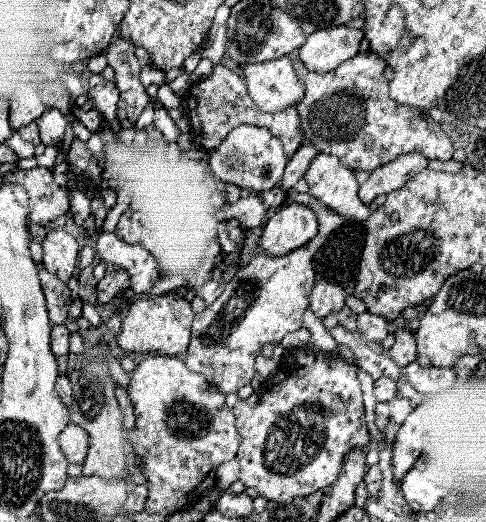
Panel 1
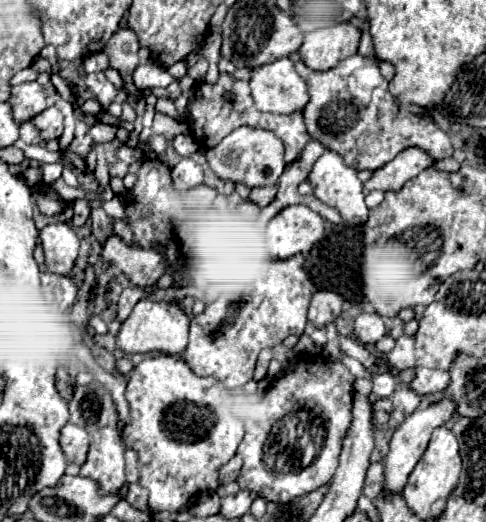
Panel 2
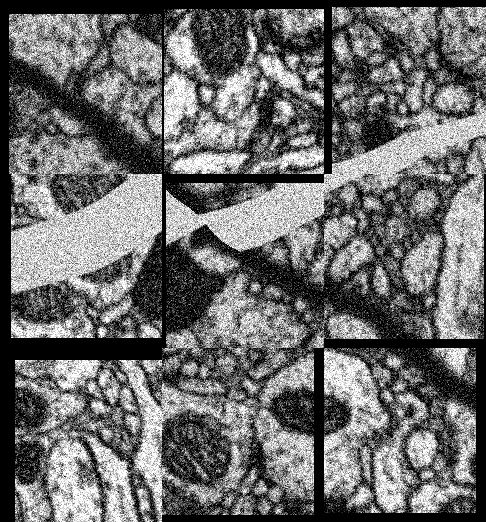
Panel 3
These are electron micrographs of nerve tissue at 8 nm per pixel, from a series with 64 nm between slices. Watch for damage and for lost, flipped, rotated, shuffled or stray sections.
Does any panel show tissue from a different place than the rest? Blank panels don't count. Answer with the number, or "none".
none

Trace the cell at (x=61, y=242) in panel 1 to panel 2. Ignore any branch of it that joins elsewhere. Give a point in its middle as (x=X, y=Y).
(x=60, y=246)

